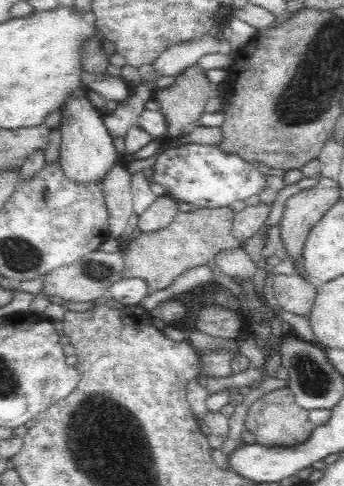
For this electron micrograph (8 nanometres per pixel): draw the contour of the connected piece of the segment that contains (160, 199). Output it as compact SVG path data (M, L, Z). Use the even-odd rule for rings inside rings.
M160 195L139 216L137 226L142 232L154 232L166 228L179 213L178 200L170 195Z

